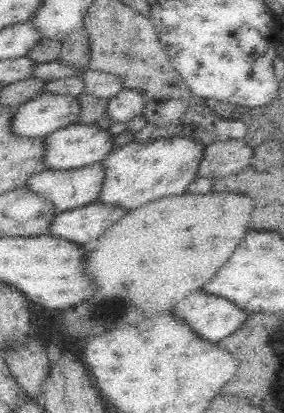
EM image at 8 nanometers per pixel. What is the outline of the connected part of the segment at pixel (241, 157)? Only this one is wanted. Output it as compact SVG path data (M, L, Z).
M242 139L206 145L196 176L215 182L248 167L252 157L253 150Z

